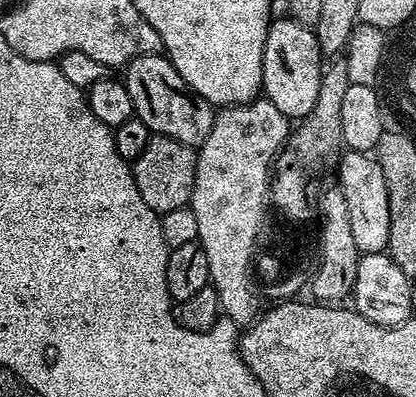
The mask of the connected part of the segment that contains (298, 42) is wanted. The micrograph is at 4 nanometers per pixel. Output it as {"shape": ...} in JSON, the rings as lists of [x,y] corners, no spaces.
{"shape":[[[284,17],[276,18],[267,29],[263,50],[262,94],[289,121],[302,121],[317,105],[317,93],[321,93],[321,81],[325,70],[325,56],[319,50],[314,30],[306,23]]]}

